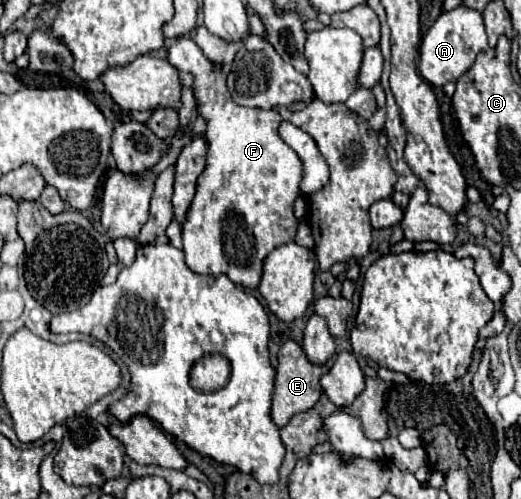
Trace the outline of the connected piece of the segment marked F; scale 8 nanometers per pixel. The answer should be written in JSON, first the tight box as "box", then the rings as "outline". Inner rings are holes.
{"box":[168,36,302,288],"outline":[[[180,36],[172,42],[168,50],[168,62],[180,72],[190,72],[194,76],[194,90],[198,112],[208,120],[208,130],[204,138],[208,140],[208,158],[206,168],[196,180],[196,196],[186,212],[182,224],[182,242],[184,242],[184,262],[194,274],[204,274],[218,278],[226,274],[234,284],[256,288],[262,276],[264,258],[278,246],[294,240],[298,230],[298,220],[292,212],[294,200],[300,196],[298,184],[302,178],[302,162],[298,154],[278,136],[278,126],[282,118],[276,110],[262,108],[244,108],[230,100],[226,88],[226,74],[222,70],[214,72],[210,60],[196,46],[192,36]]]}

